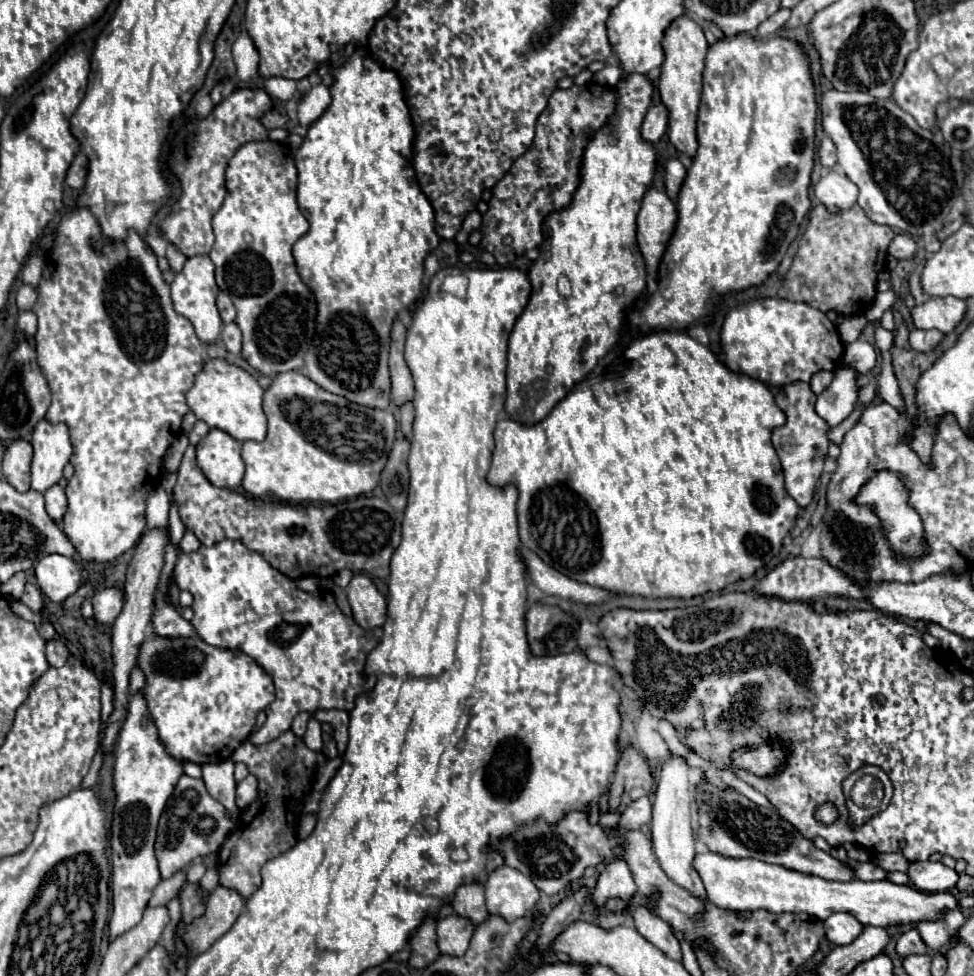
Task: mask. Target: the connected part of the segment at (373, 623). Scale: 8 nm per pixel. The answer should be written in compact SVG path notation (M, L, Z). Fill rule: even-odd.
M354 575L346 587L352 617L360 627L376 629L386 621L386 599L378 593L370 577Z

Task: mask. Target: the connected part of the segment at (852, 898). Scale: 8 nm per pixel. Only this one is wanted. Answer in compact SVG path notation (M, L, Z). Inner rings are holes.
M712 851L698 853L694 857L694 869L700 875L710 903L720 909L732 911L758 911L766 909L770 913L808 913L818 919L828 919L832 913L846 911L854 915L862 925L890 927L890 925L910 925L920 921L944 919L948 911L958 907L952 893L926 893L910 885L896 885L888 879L884 881L860 881L852 879L848 883L826 881L814 875L802 875L798 871L788 871L778 865L768 865L758 859L736 859L724 857Z

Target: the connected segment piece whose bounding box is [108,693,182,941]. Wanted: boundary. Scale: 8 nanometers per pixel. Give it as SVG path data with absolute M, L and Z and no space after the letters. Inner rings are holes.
M134 693L128 703L126 721L118 733L114 747L114 811L110 827L112 851L112 915L108 919L108 939L114 941L122 933L136 927L142 913L152 899L152 891L160 883L158 859L154 853L156 827L160 813L172 795L178 777L182 775L182 761L174 759L158 737L158 729L150 717L142 693Z

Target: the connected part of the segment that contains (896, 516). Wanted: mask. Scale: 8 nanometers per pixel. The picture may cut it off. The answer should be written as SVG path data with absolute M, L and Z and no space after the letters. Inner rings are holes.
M878 471L878 475L862 487L856 501L866 503L866 505L870 503L876 509L878 517L882 519L882 523L888 531L888 539L894 549L898 549L900 553L904 553L908 557L918 557L918 555L926 553L926 545L922 539L922 521L920 521L918 513L908 505L908 491L904 487L904 479L898 473Z

